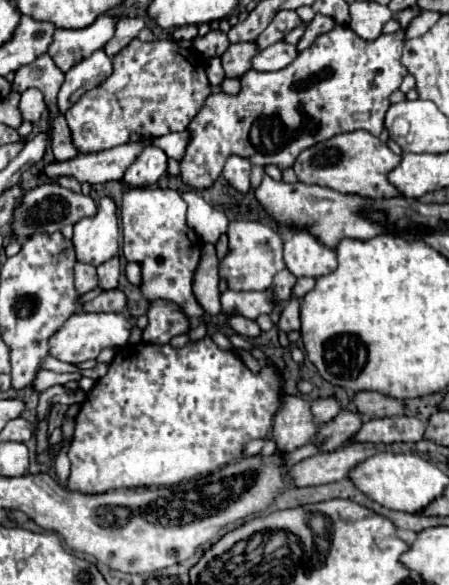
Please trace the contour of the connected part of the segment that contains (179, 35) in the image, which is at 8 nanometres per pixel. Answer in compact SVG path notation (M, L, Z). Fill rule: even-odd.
M187 24L187 26L177 26L173 30L173 38L175 40L193 40L197 36L197 26L195 24Z

